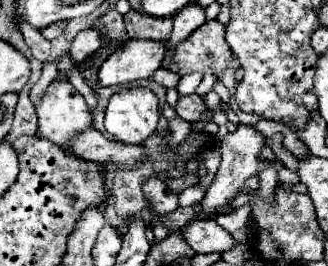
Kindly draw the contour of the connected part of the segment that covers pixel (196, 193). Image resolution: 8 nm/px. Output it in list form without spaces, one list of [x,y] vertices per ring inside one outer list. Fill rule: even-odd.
[[[190,187],[190,189],[182,191],[182,193],[178,195],[178,207],[198,205],[198,203],[204,199],[204,193],[206,193],[206,189],[202,189],[202,187]]]

